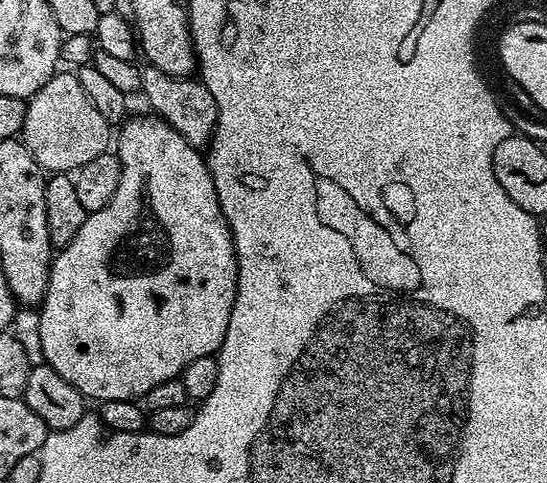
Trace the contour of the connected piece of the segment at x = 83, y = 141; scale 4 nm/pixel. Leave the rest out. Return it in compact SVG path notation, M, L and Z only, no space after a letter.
M56 72L45 84L45 88L26 99L27 111L21 135L21 141L33 160L37 160L44 172L51 174L77 172L89 164L89 160L97 160L97 156L108 153L110 146L107 145L113 142L112 127L97 112L96 105L85 94L76 75L63 73Z

